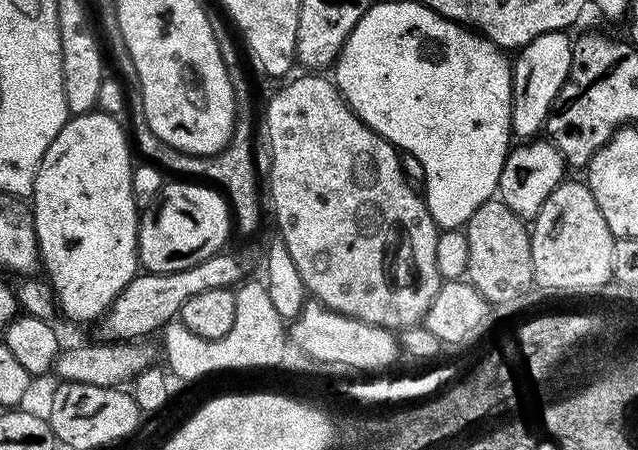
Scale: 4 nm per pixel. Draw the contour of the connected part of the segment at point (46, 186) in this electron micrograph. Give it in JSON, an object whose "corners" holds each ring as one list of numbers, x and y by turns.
{"corners":[[99,111,69,116,67,123,62,127,62,131,58,131,58,135,54,135,54,143,50,143,50,147,38,167,36,178,32,184,30,208,34,219,34,231,40,248,42,269,43,272,48,272,46,280,51,285,53,292,56,293,56,303,59,312,63,316,65,313,72,321,99,322,104,314,108,312,108,308,114,303,116,296,124,290,126,283,133,281,138,272,138,250,136,244,138,243,140,231,138,228,138,210,134,203,134,191,132,190,134,160,132,161,132,153,128,150,128,137,124,134,123,127,116,121,119,120,113,114]]}

